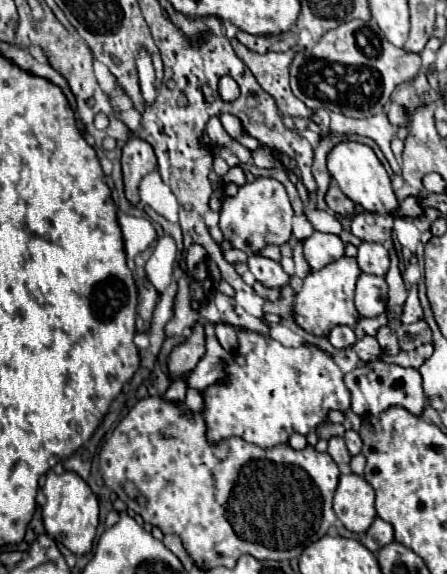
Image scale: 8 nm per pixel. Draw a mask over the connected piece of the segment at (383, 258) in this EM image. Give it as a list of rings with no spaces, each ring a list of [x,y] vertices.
[[[362,242],[358,248],[358,266],[366,274],[374,276],[384,276],[390,268],[390,256],[388,250],[382,244],[372,244],[372,242]]]

